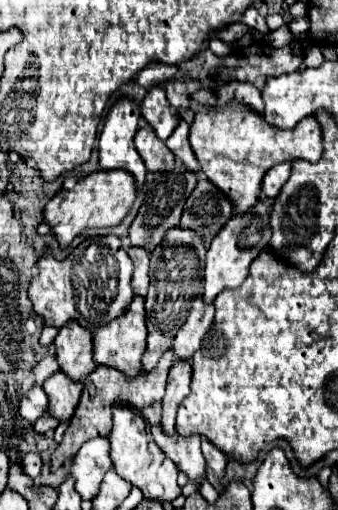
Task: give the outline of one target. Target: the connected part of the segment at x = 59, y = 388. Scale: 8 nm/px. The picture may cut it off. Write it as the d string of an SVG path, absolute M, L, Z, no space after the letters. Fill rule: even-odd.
M62 372L52 374L44 382L44 392L48 394L48 414L56 418L58 422L68 422L74 416L74 410L82 396L82 384L76 384L74 380L68 380Z

